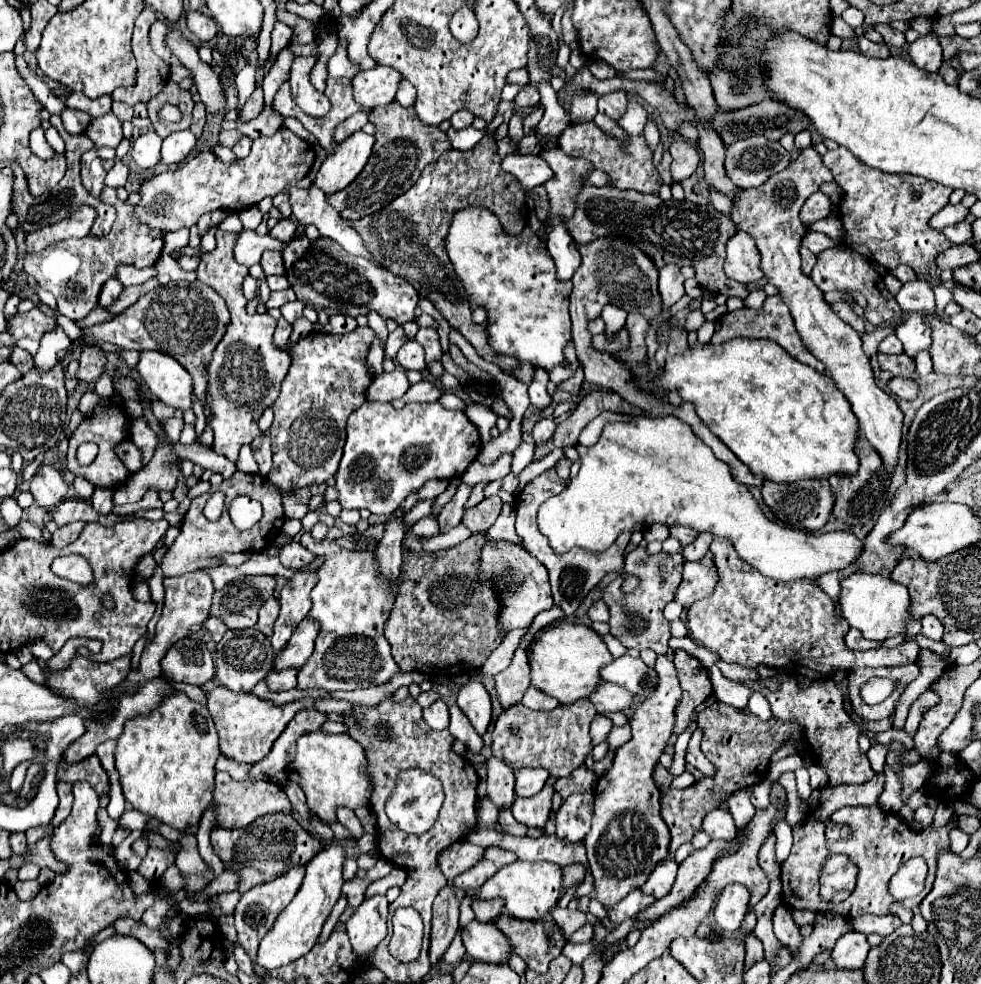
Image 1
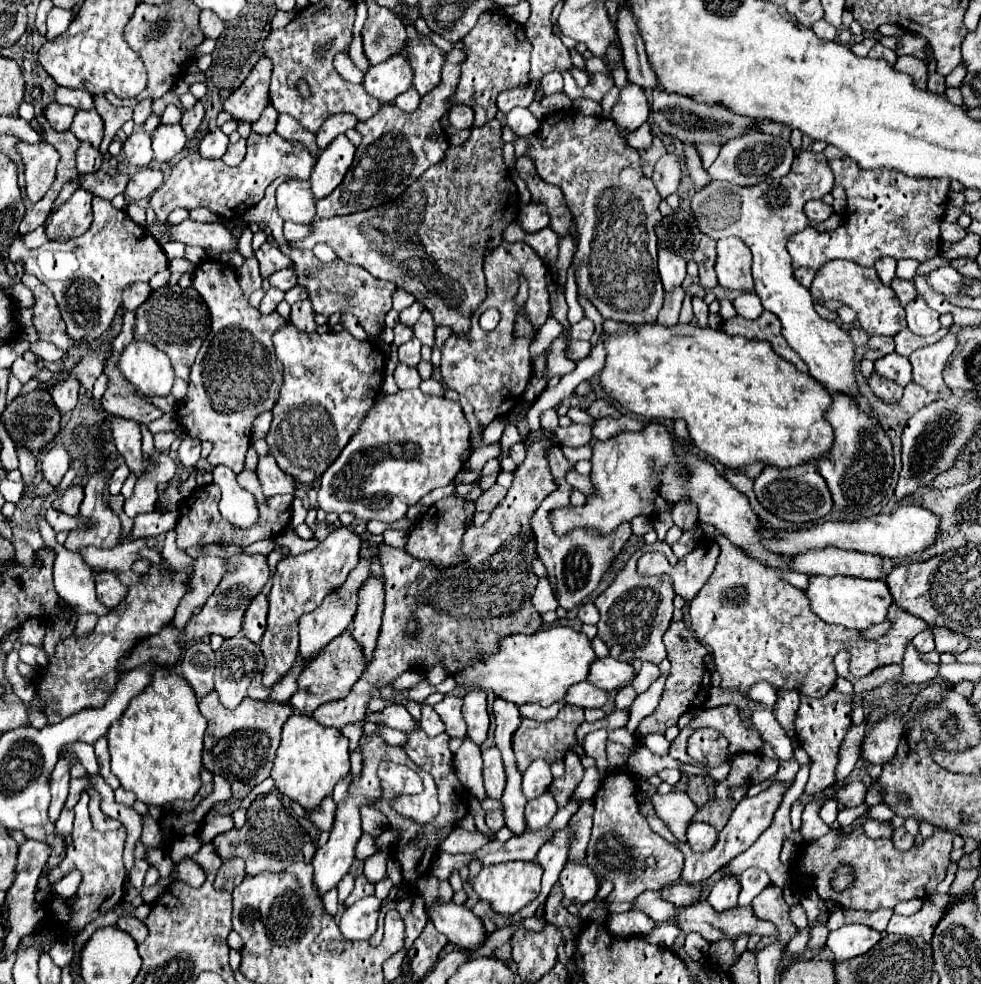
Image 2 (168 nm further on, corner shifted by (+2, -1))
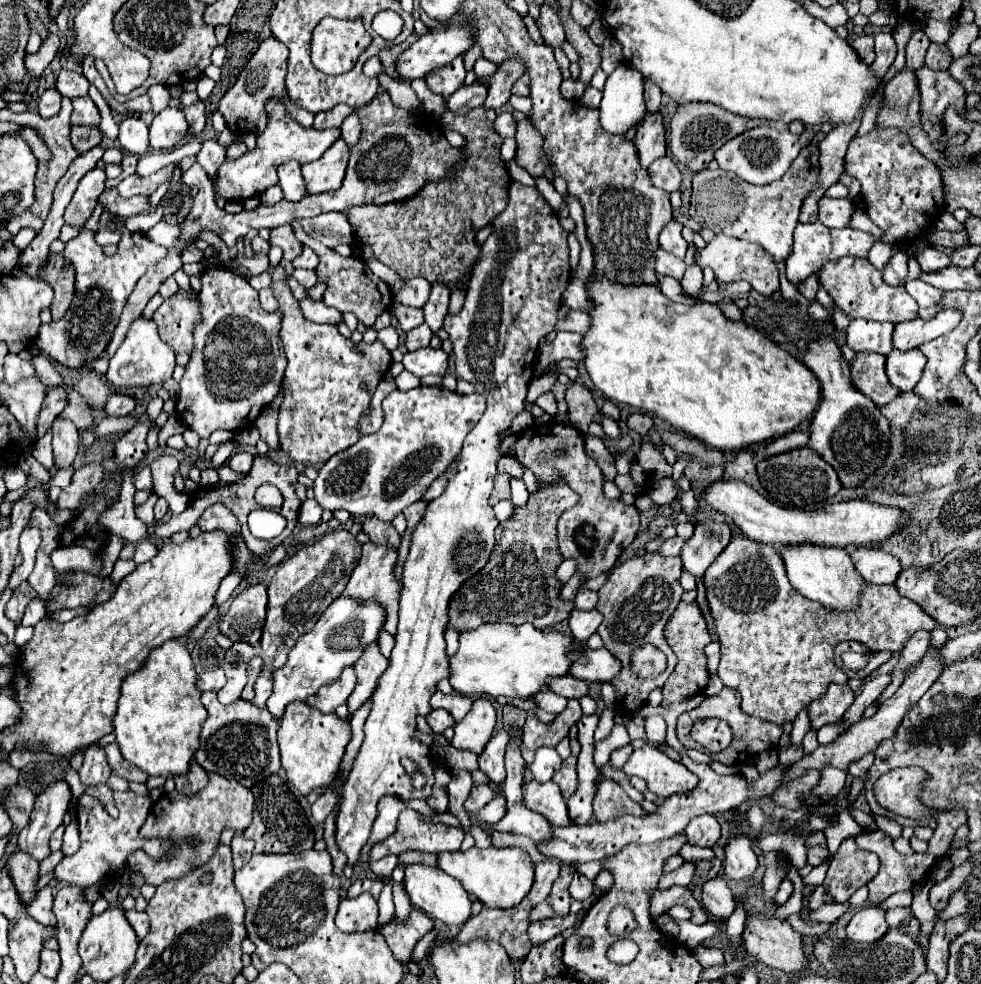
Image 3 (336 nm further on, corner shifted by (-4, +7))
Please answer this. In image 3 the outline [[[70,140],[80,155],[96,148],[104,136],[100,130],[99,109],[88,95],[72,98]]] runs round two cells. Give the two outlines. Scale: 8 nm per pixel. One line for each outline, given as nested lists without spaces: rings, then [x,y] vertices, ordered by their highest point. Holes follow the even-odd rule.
[[[88,95],[72,98],[71,125],[92,125],[100,127],[99,109]]]
[[[72,125],[70,126],[70,140],[80,155],[96,148],[104,135],[98,126]]]

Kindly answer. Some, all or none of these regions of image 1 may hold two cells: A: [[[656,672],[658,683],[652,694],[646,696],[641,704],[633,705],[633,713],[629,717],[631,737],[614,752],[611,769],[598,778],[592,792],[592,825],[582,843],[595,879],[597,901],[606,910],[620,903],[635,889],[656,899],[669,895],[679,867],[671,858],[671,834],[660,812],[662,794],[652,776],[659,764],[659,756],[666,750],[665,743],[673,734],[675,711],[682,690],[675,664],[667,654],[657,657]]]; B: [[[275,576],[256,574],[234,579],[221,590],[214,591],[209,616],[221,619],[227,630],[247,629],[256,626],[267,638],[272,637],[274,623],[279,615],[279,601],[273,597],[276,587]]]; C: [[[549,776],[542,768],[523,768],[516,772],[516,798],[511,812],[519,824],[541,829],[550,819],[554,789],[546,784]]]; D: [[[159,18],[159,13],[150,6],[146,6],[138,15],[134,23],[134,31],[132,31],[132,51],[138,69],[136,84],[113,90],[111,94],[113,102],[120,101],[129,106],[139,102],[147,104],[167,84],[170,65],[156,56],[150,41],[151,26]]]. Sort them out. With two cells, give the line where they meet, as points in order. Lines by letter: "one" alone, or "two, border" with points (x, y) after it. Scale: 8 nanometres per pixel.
A: two, border (670, 857), (659, 862), (652, 869), (640, 888)
B: two, border (272, 596), (269, 596), (260, 605), (257, 612), (256, 625)
C: two, border (546, 784), (539, 792), (528, 797), (518, 796), (516, 798)
D: one

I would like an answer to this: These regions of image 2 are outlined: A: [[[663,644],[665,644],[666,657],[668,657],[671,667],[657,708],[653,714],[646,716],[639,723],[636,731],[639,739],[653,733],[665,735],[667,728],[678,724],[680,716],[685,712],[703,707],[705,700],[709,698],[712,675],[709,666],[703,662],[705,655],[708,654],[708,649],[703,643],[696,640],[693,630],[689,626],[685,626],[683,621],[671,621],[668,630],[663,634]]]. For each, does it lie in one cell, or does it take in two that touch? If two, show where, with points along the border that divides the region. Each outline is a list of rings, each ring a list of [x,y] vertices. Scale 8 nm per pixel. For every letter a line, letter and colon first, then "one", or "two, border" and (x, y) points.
A: one

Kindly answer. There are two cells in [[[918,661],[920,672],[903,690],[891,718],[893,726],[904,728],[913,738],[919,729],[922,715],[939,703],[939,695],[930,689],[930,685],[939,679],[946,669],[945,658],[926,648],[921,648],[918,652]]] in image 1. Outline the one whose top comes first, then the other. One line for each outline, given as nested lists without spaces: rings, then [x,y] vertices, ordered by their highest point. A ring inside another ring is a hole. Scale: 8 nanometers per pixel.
[[[921,648],[920,652],[918,652],[918,661],[920,663],[920,672],[916,676],[916,679],[903,690],[903,694],[897,702],[891,718],[893,721],[892,725],[896,728],[903,728],[905,726],[905,719],[908,716],[907,712],[912,703],[917,700],[919,695],[929,690],[934,680],[939,679],[946,669],[945,658],[939,657],[935,652],[933,653],[926,648]]]
[[[929,689],[925,691],[925,693],[919,695],[917,700],[912,703],[909,711],[907,712],[908,716],[905,719],[905,726],[903,727],[911,737],[914,738],[914,735],[919,729],[920,721],[922,720],[922,715],[925,713],[926,710],[931,709],[935,705],[939,703],[939,695],[937,692]]]

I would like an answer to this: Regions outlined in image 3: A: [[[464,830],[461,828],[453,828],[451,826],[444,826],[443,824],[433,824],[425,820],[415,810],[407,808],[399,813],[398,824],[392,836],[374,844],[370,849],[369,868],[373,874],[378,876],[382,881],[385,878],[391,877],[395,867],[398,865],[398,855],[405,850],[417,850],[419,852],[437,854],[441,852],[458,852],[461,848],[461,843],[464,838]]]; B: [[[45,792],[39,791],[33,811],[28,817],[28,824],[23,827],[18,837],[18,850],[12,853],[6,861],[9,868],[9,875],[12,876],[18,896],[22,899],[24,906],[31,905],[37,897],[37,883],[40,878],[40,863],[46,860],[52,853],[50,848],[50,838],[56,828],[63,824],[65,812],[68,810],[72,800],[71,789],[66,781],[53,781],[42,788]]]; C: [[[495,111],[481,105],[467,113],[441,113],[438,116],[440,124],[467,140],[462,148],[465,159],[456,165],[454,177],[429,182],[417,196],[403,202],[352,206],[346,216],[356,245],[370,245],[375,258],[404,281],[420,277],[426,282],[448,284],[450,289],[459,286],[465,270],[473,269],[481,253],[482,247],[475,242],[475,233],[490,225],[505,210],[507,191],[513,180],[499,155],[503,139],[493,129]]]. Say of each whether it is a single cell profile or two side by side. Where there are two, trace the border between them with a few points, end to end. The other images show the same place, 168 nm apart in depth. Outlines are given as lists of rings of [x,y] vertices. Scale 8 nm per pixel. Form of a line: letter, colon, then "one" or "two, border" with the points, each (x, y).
A: two, border (397, 855), (388, 854), (370, 861)
B: two, border (18, 850), (25, 851), (40, 862)
C: one

